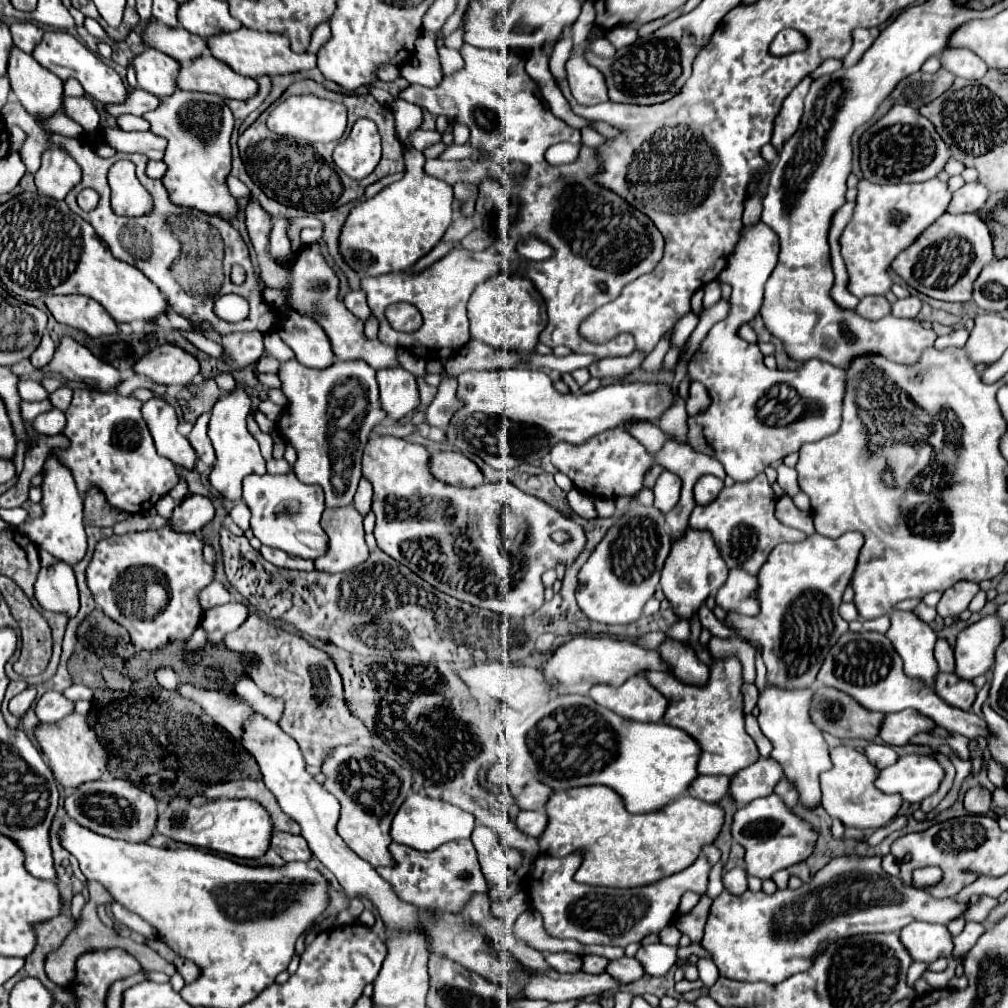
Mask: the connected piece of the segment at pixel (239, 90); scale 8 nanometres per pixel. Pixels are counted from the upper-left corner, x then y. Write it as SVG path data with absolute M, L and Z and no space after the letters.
M210 53L200 55L178 71L176 87L184 91L204 91L228 99L248 99L258 91L254 79L234 73L226 63L214 59Z

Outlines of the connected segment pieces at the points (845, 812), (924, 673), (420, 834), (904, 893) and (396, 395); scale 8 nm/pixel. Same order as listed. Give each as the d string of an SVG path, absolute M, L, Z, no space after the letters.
M834 747L830 749L832 769L820 775L822 787L822 807L834 819L840 819L846 827L856 829L878 829L894 819L900 811L900 795L884 795L874 787L878 769L868 763L868 759L854 747Z
M892 611L890 619L892 625L886 637L892 641L894 649L902 657L906 675L918 677L928 687L932 687L934 675L938 675L938 667L932 653L936 643L934 631L912 611Z
M410 793L392 821L390 837L394 843L400 845L410 845L422 851L434 851L442 843L456 841L456 839L470 839L472 829L474 829L474 817L462 811L460 807L442 799L430 799L422 793Z
M840 855L830 859L830 863L826 863L800 889L784 889L776 891L774 895L766 895L764 891L744 891L742 895L722 891L712 901L704 927L702 947L712 955L712 961L716 963L722 977L748 983L764 981L770 985L778 985L790 975L808 971L814 963L814 957L818 957L822 949L838 939L868 933L900 933L900 929L912 921L948 925L954 917L960 917L966 911L966 905L960 905L954 899L934 899L922 889L906 887L900 877L888 875L880 867L880 861L880 857Z
M384 369L376 373L376 379L380 385L382 411L386 411L388 421L396 423L420 407L416 379L406 369Z

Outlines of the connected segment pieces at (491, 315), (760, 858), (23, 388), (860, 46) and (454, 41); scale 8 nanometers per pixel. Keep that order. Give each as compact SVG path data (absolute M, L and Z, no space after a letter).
M498 273L480 283L468 301L468 319L470 333L474 339L504 351L522 353L534 351L536 343L539 342L539 335L548 322L546 305L542 297L538 295L530 279L526 279L522 273Z
M778 795L754 799L746 807L738 809L734 813L730 833L734 841L738 841L746 849L746 873L758 879L770 879L776 871L800 863L814 851L816 843L816 833L812 831L812 827L804 823L800 817L796 817Z
M22 379L18 383L18 395L22 397L22 401L44 401L48 399L48 391L32 379Z
M874 27L874 29L856 29L854 31L854 47L850 49L850 53L842 59L842 65L844 67L852 67L856 65L862 55L870 49L870 45L876 41L876 37L880 35L880 31Z
M462 17L458 29L446 37L446 47L452 47L452 49L460 49L464 45L464 23L466 23L466 17Z

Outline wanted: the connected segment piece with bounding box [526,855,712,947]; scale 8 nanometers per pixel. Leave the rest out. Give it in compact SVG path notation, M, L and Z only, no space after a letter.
M540 855L536 859L534 871L528 875L528 895L532 907L540 911L544 919L544 929L552 937L572 937L576 941L596 941L596 945L618 945L640 943L650 933L660 933L674 921L680 897L686 891L696 891L704 895L708 887L708 873L712 869L710 861L700 855L690 867L660 879L656 883L636 887L636 889L606 889L576 883L572 875L580 867L578 855L568 855L566 859L556 859Z

